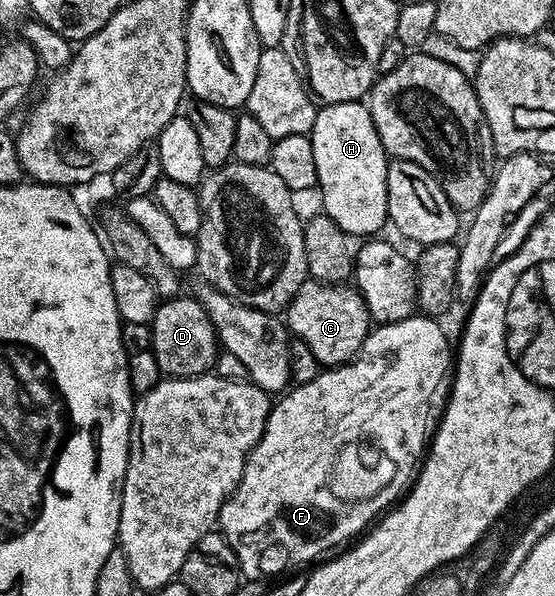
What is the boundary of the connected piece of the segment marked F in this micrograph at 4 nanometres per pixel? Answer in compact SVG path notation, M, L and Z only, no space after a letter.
M416 315L397 323L375 325L371 332L367 334L365 343L359 348L358 353L346 365L324 368L317 375L317 379L313 379L304 385L295 385L288 388L272 404L271 414L265 423L265 431L247 457L247 462L241 475L241 483L236 487L230 499L221 507L217 522L218 532L223 534L223 538L229 543L229 547L235 553L235 558L239 561L239 568L244 578L271 577L274 573L283 572L283 574L286 574L288 572L286 569L290 565L303 565L306 561L311 560L311 562L314 562L316 559L338 550L340 548L338 545L342 541L347 541L350 537L355 536L355 538L358 538L384 510L394 506L404 496L405 490L412 484L413 478L420 468L421 458L428 448L429 429L427 433L427 424L431 421L431 408L434 405L440 404L439 406L442 406L444 404L444 394L449 389L449 370L452 368L452 365L453 345L446 341L444 335L441 335L436 318Z

